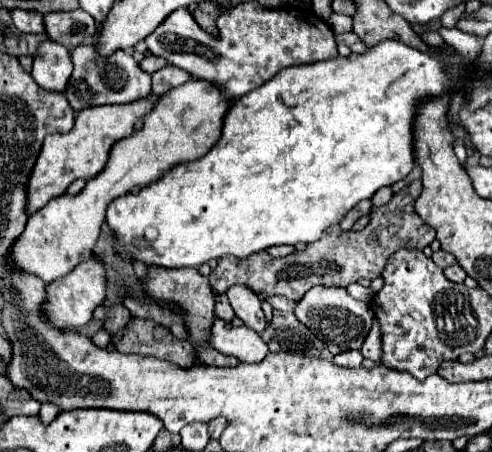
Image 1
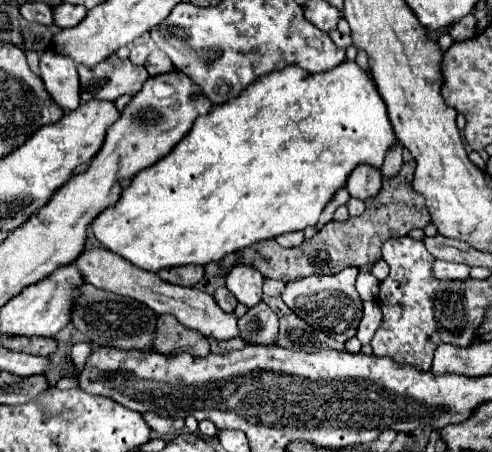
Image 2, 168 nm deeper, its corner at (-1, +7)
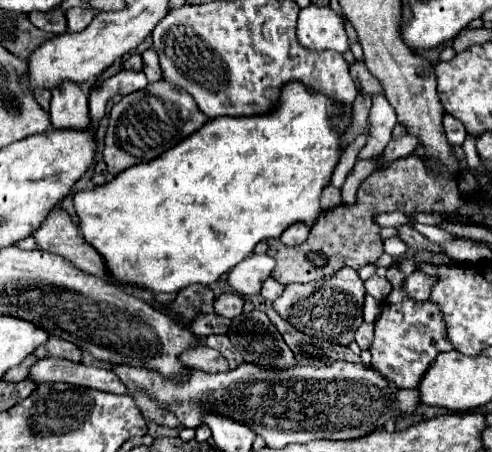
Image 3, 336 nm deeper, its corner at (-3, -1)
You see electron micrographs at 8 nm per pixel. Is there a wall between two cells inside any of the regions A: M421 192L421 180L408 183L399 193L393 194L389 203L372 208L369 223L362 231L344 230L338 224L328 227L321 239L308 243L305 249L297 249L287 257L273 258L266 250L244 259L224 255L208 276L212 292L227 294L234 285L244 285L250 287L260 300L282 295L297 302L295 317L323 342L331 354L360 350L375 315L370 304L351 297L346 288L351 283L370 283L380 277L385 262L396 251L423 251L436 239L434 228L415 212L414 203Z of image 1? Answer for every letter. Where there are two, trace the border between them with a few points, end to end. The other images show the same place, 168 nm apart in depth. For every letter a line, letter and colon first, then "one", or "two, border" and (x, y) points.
A: two, border (345, 288), (343, 286), (315, 285), (297, 302)

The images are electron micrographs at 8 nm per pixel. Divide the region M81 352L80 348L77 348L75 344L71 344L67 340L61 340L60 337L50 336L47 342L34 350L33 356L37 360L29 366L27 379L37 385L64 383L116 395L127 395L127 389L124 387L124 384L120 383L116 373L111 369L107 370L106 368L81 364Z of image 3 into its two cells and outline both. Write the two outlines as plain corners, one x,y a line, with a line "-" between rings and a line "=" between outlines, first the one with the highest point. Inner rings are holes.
50,336
47,342
34,350
33,356
37,359
56,357
80,363
81,352
75,344
71,344
67,340
61,340
60,337
=
56,357
37,359
29,366
27,379
33,384
64,383
101,390
116,395
127,395
124,384
111,369
86,366

